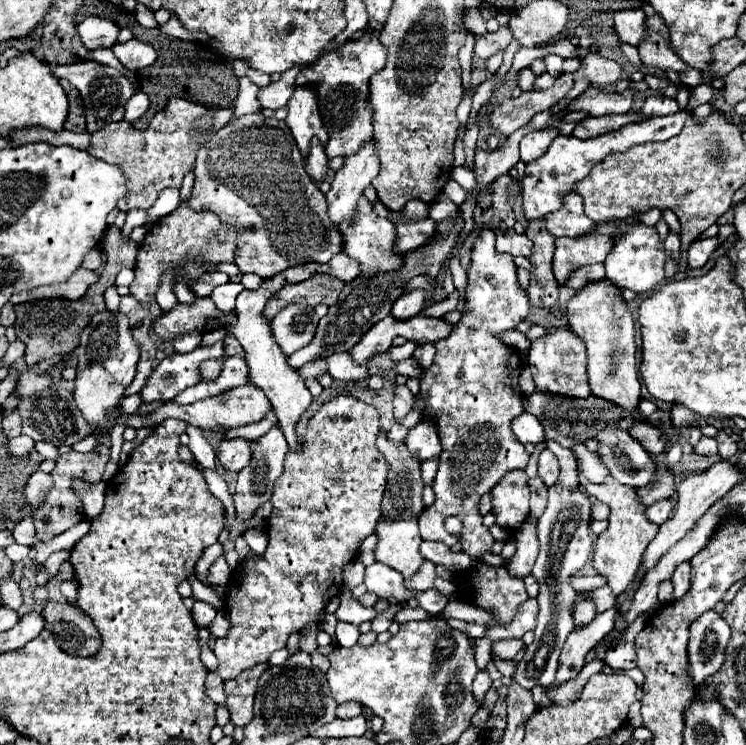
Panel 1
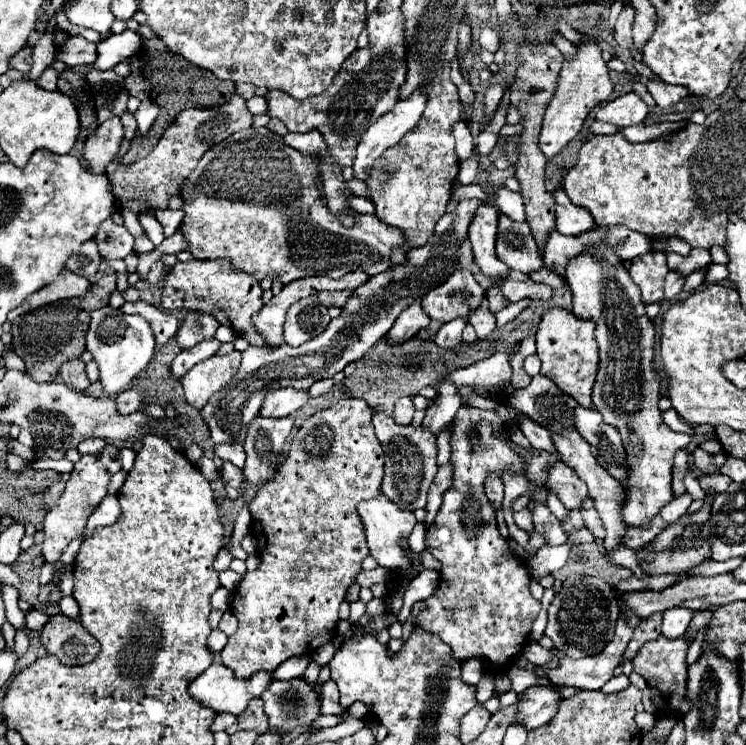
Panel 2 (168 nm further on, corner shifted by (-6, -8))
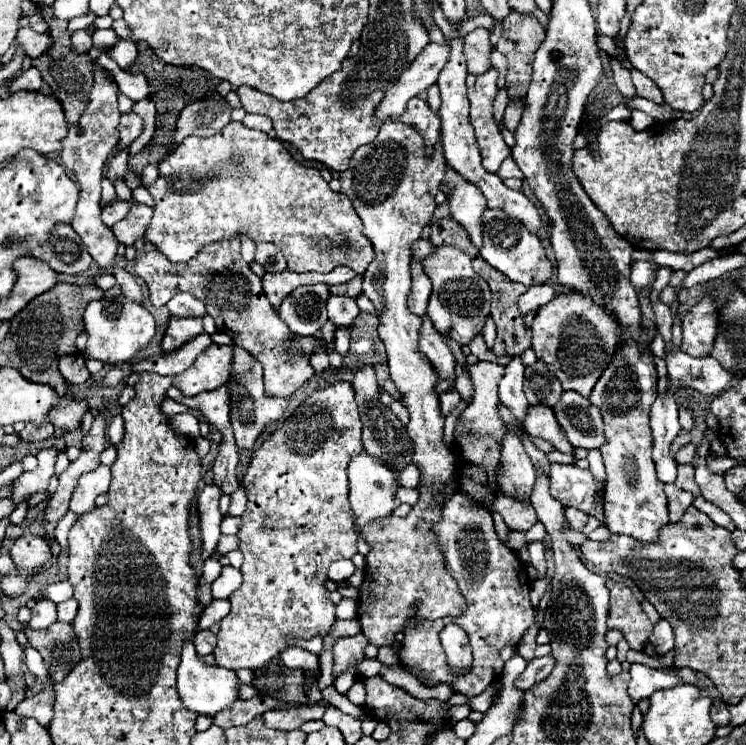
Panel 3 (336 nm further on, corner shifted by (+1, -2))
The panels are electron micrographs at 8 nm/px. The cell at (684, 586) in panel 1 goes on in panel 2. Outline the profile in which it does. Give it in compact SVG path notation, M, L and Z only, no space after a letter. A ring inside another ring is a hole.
M671 607L665 611L663 615L663 635L667 637L675 637L675 635L683 635L683 631L687 631L691 619L693 619L693 611L687 607Z

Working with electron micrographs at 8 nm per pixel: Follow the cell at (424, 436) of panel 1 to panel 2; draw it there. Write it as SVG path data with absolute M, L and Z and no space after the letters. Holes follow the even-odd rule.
M435 383L435 389L439 393L439 399L435 401L435 405L427 407L423 427L433 435L439 435L441 431L451 427L455 413L461 407L461 399L457 395L457 387L451 383Z

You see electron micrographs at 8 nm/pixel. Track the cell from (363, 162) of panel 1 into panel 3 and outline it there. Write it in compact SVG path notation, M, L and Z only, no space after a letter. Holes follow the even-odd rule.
M428 43L410 67L398 77L398 81L388 89L384 101L376 107L376 117L380 121L388 121L390 117L404 113L406 103L410 97L424 93L432 83L436 83L442 67L448 63L450 57L450 43Z

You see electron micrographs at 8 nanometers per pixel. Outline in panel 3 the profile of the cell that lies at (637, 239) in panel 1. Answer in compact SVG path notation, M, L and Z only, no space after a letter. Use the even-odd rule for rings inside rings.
M636 261L632 265L632 285L636 289L644 289L644 287L652 287L654 279L656 279L656 265L652 261Z

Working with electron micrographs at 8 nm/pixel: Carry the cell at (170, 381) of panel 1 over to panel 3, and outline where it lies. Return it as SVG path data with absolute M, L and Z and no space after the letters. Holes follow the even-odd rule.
M170 317L162 337L162 351L170 353L172 349L178 349L180 345L184 345L184 341L190 341L202 331L204 329L200 317Z

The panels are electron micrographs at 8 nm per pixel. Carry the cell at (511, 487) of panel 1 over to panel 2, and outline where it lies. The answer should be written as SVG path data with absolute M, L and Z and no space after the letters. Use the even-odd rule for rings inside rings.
M521 509L517 513L513 513L515 525L523 531L533 531L533 519L531 519L531 511L529 509Z

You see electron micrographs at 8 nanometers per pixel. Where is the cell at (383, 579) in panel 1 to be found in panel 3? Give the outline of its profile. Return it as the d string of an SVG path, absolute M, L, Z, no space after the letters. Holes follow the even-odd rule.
M334 561L328 569L328 579L330 581L336 581L336 583L342 583L344 579L348 579L352 573L354 573L354 563L352 561Z

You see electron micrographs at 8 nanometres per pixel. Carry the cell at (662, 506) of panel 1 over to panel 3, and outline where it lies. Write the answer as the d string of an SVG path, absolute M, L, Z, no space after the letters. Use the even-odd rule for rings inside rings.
M666 485L664 487L666 495L668 495L668 509L670 509L670 523L678 523L682 519L682 515L686 513L686 509L692 505L694 495L678 489L676 485Z

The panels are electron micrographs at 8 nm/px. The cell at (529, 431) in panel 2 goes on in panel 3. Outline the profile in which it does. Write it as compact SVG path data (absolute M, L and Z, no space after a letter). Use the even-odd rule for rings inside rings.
M516 355L506 365L506 373L498 385L498 397L502 403L508 405L508 409L520 421L524 421L524 417L528 413L528 401L524 397L522 383L524 383L524 365L522 365L522 359Z

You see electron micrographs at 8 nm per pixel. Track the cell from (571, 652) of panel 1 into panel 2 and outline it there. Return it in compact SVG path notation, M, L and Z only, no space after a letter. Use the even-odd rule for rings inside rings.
M547 685L547 687L529 687L527 689L527 703L519 707L519 719L527 725L527 729L535 729L539 725L549 723L559 711L561 703L561 687Z

